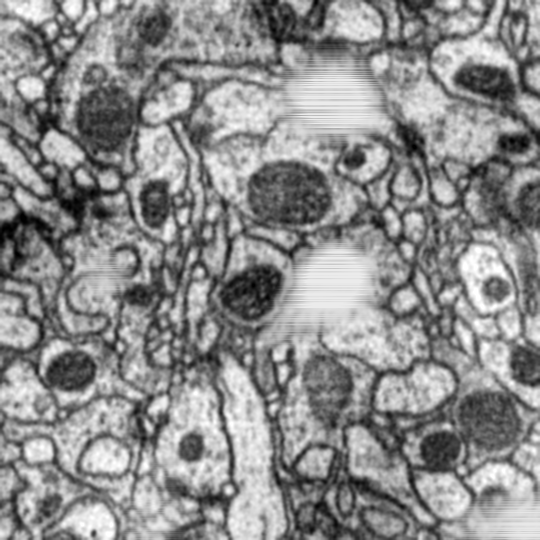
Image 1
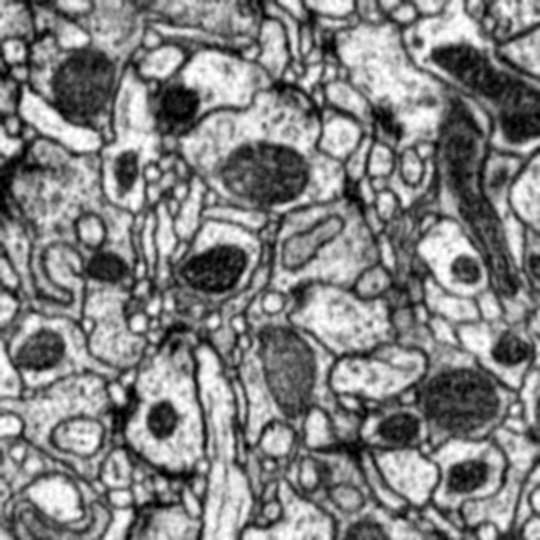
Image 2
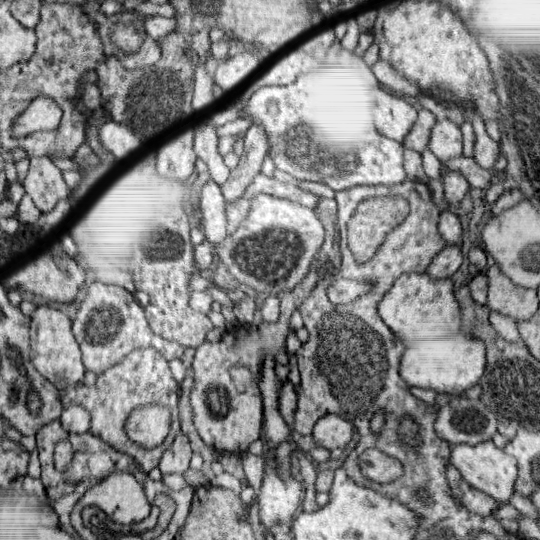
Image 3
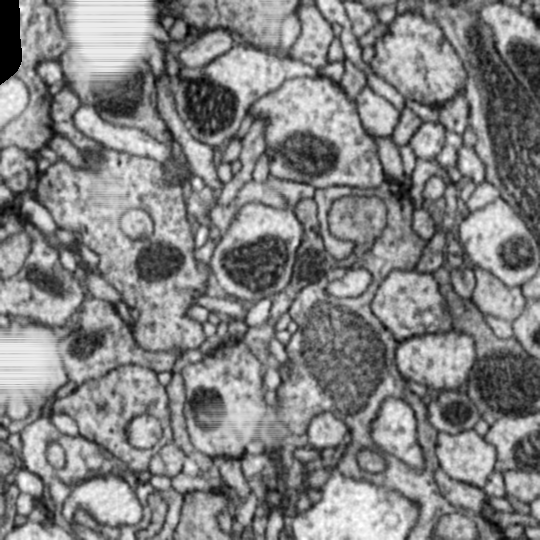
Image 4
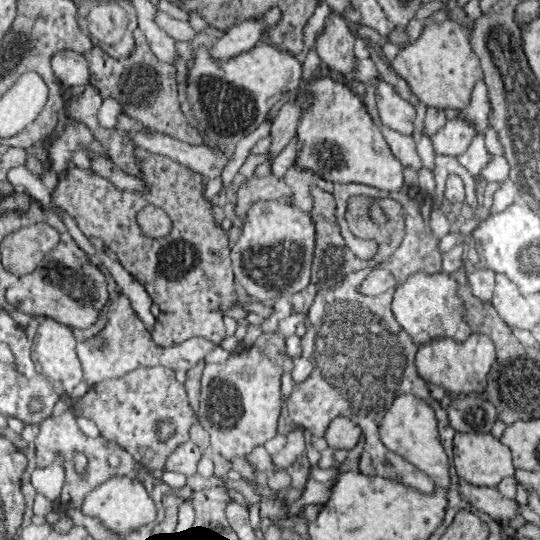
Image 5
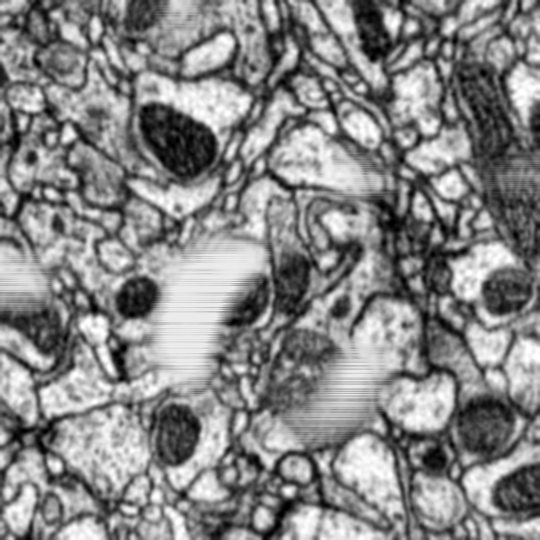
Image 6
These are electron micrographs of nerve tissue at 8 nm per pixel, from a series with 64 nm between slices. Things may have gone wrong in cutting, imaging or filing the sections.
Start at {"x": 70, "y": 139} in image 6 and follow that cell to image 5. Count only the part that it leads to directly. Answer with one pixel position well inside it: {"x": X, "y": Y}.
{"x": 107, "y": 116}

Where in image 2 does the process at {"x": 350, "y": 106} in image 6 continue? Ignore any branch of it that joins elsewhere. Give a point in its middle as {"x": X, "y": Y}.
{"x": 341, "y": 135}

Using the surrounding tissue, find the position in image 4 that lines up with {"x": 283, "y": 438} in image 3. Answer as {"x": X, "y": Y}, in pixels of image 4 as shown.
{"x": 279, "y": 440}

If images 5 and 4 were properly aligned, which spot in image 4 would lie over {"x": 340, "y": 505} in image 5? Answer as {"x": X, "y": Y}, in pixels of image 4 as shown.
{"x": 323, "y": 504}

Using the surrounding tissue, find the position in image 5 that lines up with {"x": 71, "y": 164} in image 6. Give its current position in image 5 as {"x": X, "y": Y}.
{"x": 110, "y": 138}

